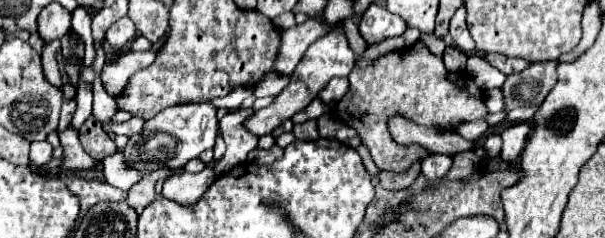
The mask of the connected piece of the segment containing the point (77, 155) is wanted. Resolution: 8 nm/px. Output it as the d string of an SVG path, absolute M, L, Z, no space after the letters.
M70 126L60 132L60 144L64 148L64 162L60 166L60 174L66 174L66 172L78 172L78 170L88 170L96 164L96 160L92 160L84 148L80 146L80 140L78 140L78 132L72 130Z

